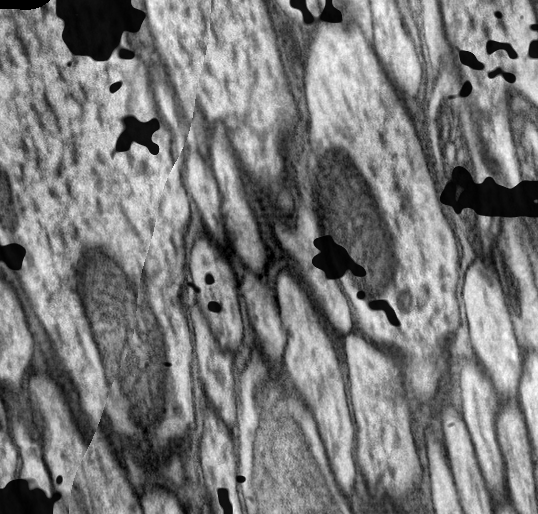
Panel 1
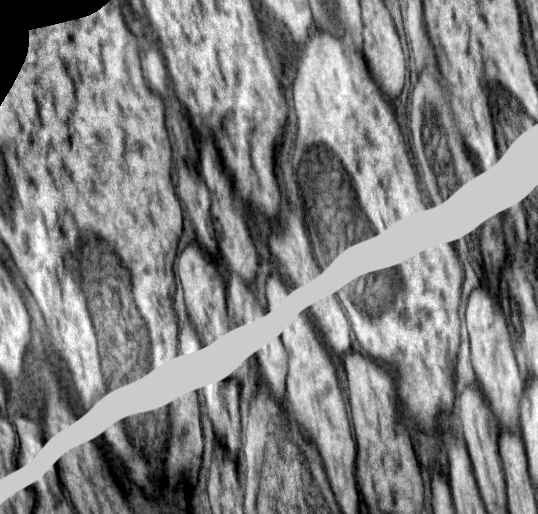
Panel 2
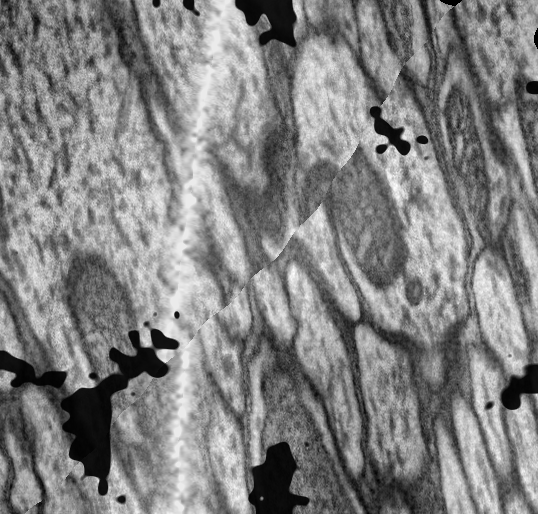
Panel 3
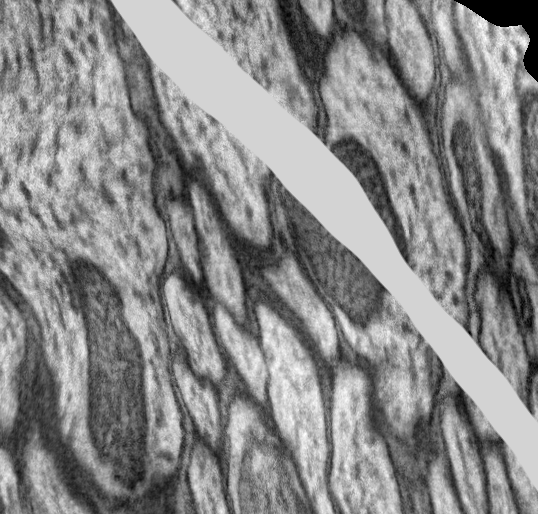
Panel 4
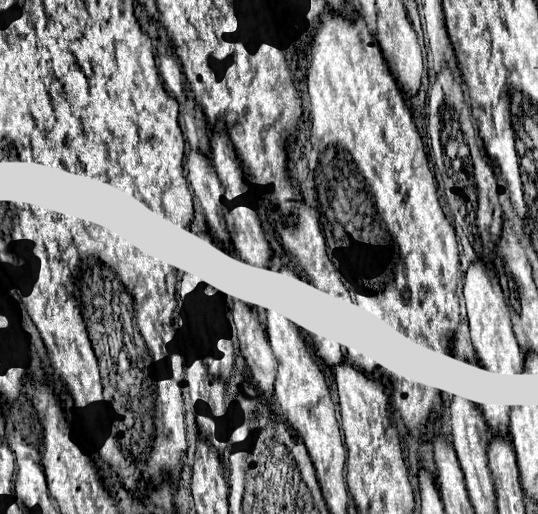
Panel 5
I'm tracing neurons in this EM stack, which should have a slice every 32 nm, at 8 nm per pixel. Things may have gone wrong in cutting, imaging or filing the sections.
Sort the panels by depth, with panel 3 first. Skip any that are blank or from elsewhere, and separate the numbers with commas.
3, 1, 5, 2, 4

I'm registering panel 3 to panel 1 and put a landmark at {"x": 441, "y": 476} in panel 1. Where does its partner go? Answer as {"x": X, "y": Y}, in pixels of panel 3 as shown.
{"x": 450, "y": 466}

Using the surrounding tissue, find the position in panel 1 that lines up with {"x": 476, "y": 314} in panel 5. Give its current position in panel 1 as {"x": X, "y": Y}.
{"x": 475, "y": 315}

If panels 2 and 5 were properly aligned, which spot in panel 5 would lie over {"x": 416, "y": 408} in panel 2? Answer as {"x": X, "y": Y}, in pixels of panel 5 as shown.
{"x": 406, "y": 416}

